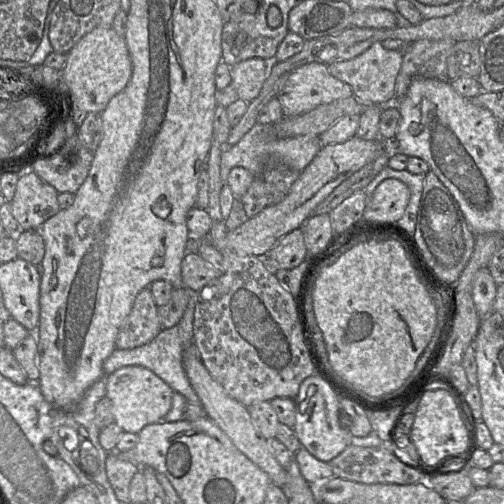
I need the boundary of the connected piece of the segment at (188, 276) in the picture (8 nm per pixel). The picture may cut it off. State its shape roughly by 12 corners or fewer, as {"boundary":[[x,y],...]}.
{"boundary":[[198,253],[181,263],[184,287],[199,292],[221,273]]}

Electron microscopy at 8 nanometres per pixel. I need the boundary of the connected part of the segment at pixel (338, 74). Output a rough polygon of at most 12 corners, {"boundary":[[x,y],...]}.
{"boundary":[[380,42],[328,66],[364,104],[394,101],[402,52]]}

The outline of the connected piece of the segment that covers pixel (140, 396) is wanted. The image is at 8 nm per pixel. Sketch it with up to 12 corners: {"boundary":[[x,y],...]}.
{"boundary":[[142,366],[107,377],[115,423],[138,434],[171,409],[169,385]]}

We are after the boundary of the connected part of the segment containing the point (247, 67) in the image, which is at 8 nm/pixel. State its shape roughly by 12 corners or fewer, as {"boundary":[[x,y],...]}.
{"boundary":[[251,58],[231,67],[239,99],[250,103],[268,77],[270,62]]}

